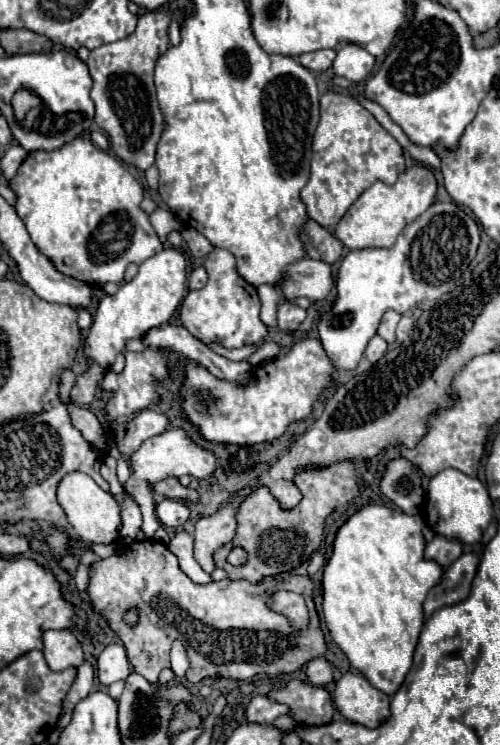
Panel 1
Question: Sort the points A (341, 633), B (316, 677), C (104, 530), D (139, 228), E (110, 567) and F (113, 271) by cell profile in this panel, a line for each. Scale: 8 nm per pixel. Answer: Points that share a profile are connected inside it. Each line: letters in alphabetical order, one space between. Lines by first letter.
A
B
C
D F
E

